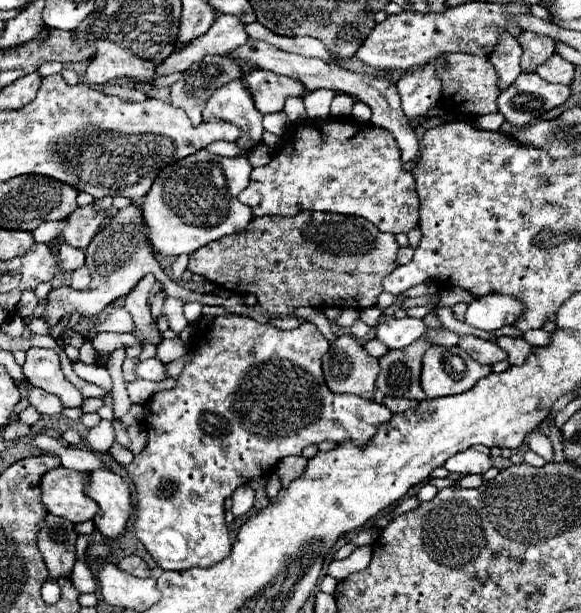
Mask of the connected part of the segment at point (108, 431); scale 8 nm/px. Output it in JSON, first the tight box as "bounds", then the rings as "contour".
{"bounds":[87,420,115,452],"contour":[[[101,420],[95,428],[87,432],[87,444],[95,452],[107,452],[111,444],[115,442],[115,432],[113,432],[113,420]]]}

